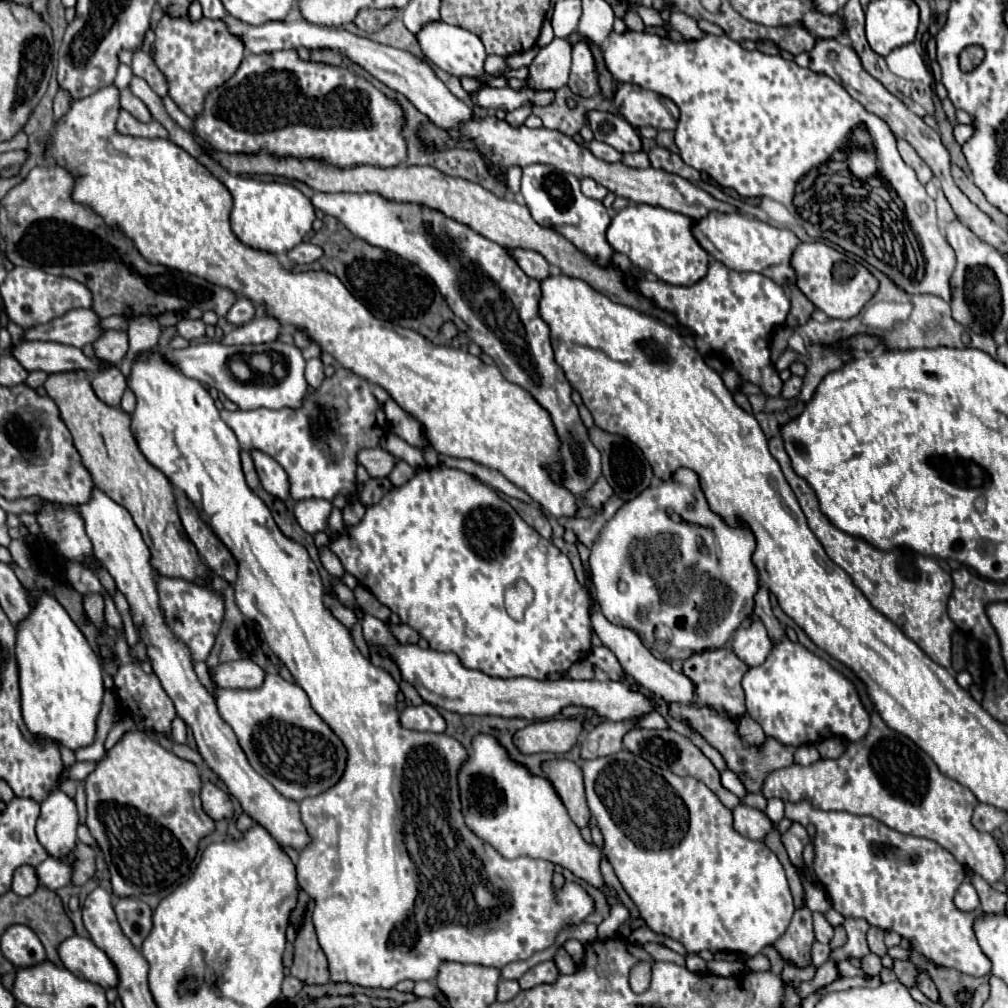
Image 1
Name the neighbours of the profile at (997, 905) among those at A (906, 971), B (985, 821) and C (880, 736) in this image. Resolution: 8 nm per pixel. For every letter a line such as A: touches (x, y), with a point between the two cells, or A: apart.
A: apart
B: apart
C: touches (983, 878)

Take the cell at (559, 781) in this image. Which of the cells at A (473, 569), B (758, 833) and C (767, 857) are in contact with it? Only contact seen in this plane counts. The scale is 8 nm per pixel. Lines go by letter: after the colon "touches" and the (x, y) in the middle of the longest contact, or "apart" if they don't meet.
A: apart
B: apart
C: touches (584, 789)

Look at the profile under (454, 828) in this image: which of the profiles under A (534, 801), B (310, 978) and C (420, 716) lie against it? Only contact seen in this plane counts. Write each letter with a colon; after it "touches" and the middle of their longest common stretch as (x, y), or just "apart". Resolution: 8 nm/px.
A: touches (481, 838)
B: touches (320, 946)
C: touches (416, 730)

